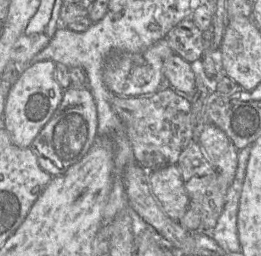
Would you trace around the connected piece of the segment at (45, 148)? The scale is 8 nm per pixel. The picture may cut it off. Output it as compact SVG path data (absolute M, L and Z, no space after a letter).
M70 87L64 90L60 105L34 138L30 149L36 155L39 166L43 170L52 177L58 176L87 154L98 136L97 129L97 107L90 89Z

